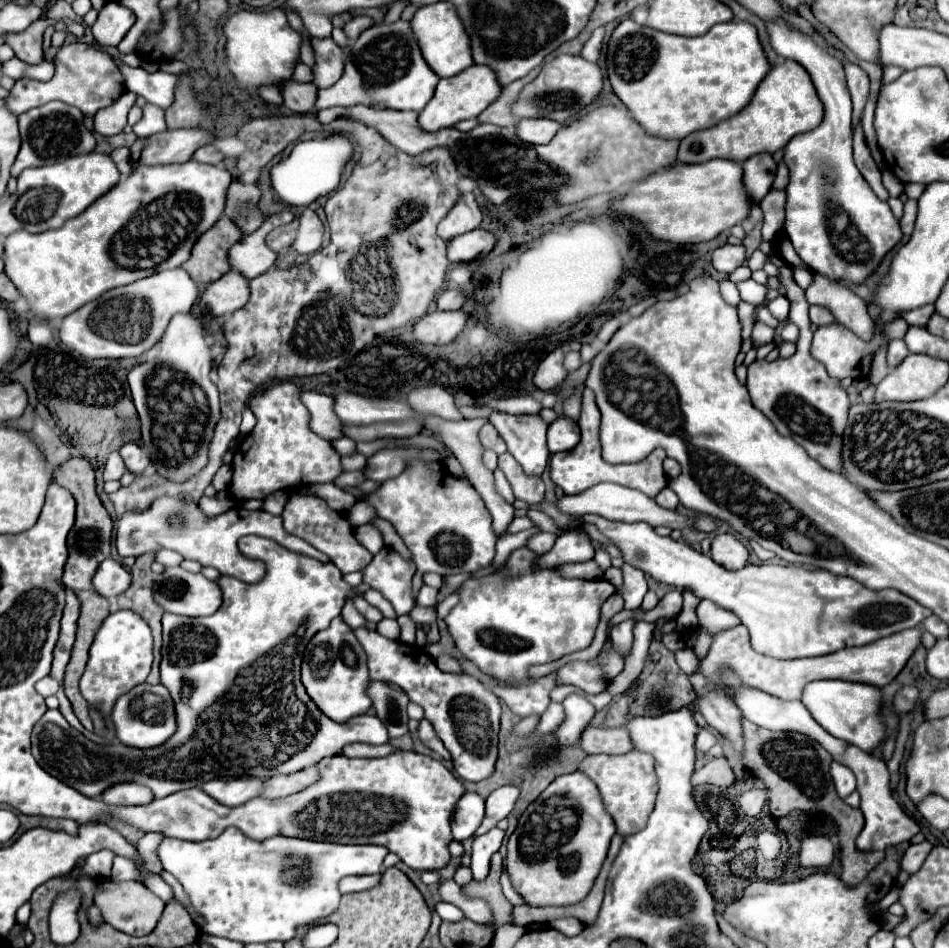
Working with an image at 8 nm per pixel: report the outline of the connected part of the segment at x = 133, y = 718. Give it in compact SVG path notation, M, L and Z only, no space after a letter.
M139 684L129 694L121 696L113 708L117 738L131 748L157 748L175 734L175 706L163 684Z

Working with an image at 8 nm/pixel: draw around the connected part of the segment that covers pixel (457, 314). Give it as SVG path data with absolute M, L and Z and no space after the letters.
M435 310L413 326L413 336L423 344L449 344L465 328L469 314L463 310Z

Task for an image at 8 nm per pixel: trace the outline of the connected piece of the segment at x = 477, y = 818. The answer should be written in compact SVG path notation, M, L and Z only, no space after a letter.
M465 792L457 802L453 816L453 838L463 842L475 834L485 816L485 800L475 792Z

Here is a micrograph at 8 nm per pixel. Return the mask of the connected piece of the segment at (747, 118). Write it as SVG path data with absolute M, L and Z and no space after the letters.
M785 60L779 66L773 66L765 80L759 84L753 100L743 112L707 128L689 134L681 140L679 160L685 164L699 164L713 158L727 158L735 162L745 162L747 158L761 152L777 152L785 148L787 142L803 132L817 128L823 120L823 104L811 84L811 76L801 64Z

